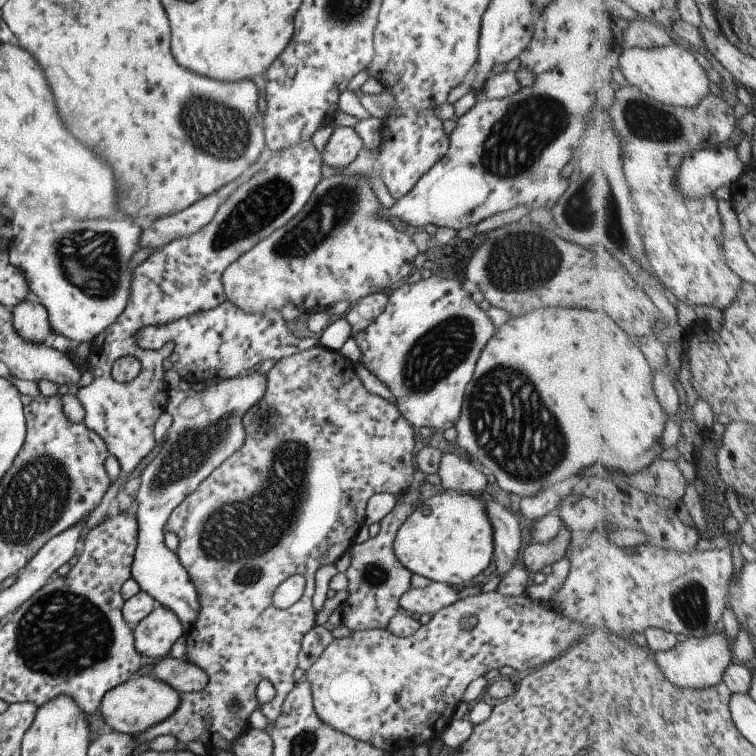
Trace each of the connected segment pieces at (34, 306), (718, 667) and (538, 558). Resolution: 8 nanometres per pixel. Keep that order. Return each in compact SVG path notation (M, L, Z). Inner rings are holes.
M26 299L12 309L13 325L20 338L32 344L50 343L55 335L50 328L48 310L37 299Z
M725 630L706 638L687 638L679 642L674 650L656 651L656 660L662 672L682 688L712 688L722 684L727 678L728 668L738 662L734 658L733 648L738 639L728 640Z
M562 526L556 538L546 544L526 542L522 549L522 566L535 573L541 572L546 567L554 567L558 560L567 555L569 545L575 537L575 534Z

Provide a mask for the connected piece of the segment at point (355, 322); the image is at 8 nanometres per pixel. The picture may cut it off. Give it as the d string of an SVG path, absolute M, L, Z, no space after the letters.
M388 290L378 291L356 301L349 307L345 319L352 326L351 336L360 334L366 326L370 326L388 304Z

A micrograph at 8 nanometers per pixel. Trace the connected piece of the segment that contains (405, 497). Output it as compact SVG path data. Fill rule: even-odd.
M418 488L416 490L409 489L406 493L398 495L394 508L378 522L380 530L377 535L360 544L353 543L352 548L348 550L351 558L351 564L345 572L348 577L346 588L348 598L337 609L340 611L344 626L351 632L387 629L390 620L396 616L400 609L400 597L412 588L411 576L413 574L408 568L404 568L400 564L400 560L396 558L394 539L400 526L419 507L420 495ZM415 505L416 508L413 508Z

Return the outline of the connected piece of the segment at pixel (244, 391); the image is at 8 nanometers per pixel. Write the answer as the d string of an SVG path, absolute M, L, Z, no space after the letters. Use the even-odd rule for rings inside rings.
M259 370L241 378L233 377L228 380L219 380L206 388L196 391L192 388L182 391L178 388L169 389L169 398L166 411L172 416L173 421L166 432L166 441L158 455L144 468L140 475L141 484L136 496L137 508L134 512L138 522L138 544L132 563L131 580L136 581L140 591L147 592L154 600L158 600L166 608L170 608L180 618L184 632L196 624L196 616L200 612L198 594L192 586L189 574L180 562L177 552L170 550L164 543L164 526L172 516L174 508L178 508L185 497L194 492L203 480L206 480L220 464L224 464L233 452L238 452L246 442L244 430L244 414L254 408L260 400L264 400L268 388L268 374L261 374Z

